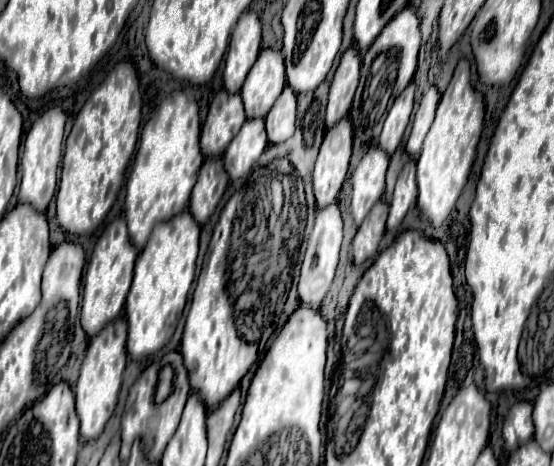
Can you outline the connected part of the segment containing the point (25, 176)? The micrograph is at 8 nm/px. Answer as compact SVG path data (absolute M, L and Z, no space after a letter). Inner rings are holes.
M49 108L43 112L29 128L25 150L21 158L21 184L19 184L19 202L29 202L37 210L45 210L49 200L55 194L57 184L57 168L61 160L61 146L63 146L63 132L65 132L65 112L57 108Z

